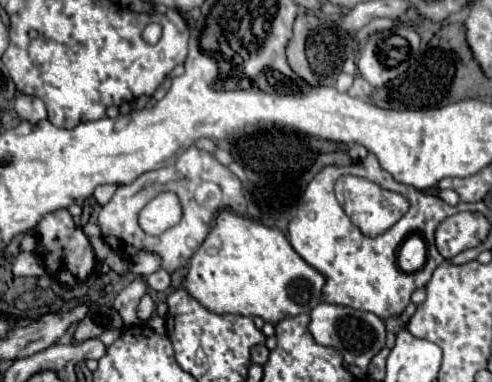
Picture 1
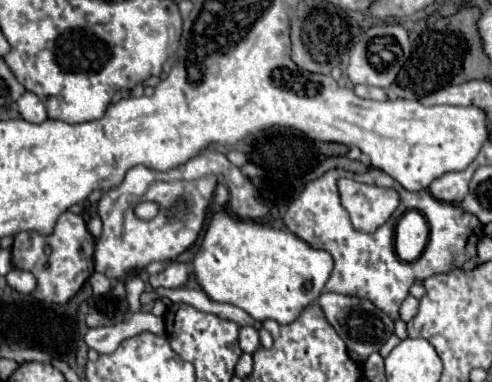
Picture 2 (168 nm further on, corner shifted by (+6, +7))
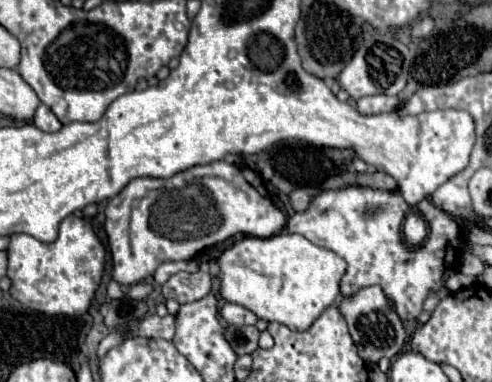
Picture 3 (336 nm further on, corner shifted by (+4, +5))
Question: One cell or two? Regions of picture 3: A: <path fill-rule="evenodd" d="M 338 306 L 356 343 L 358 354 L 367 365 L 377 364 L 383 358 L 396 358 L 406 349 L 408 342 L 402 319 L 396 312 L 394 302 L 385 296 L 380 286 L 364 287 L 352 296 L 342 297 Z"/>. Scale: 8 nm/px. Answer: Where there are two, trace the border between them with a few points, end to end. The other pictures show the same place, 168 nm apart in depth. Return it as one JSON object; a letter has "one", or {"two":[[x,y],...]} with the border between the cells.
{"A":"one"}

